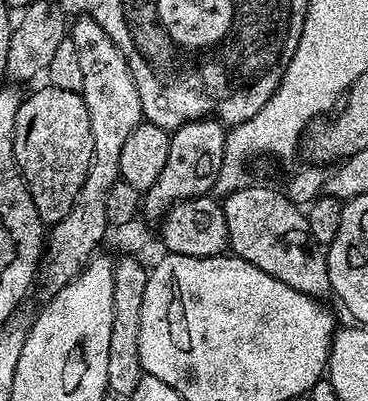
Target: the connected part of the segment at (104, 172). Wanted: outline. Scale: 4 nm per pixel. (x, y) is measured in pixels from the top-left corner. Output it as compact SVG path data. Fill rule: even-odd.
M79 19L70 26L69 40L77 47L79 66L83 77L83 102L89 111L89 127L93 131L93 159L89 163L89 175L65 219L50 226L49 236L45 241L45 256L41 261L41 285L44 294L50 295L61 291L82 271L91 258L100 252L99 244L103 236L109 233L106 221L105 205L110 188L121 180L121 151L129 135L142 125L141 97L137 95L137 85L129 71L125 55L105 35L105 31L90 19Z

